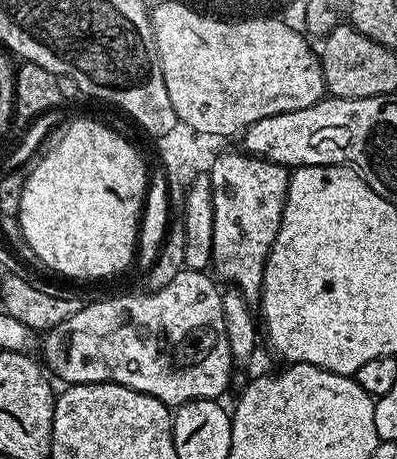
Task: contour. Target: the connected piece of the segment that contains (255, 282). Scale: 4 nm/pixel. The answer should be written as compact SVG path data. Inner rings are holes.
M223 151L213 163L209 175L213 212L213 272L248 302L257 302L262 296L266 257L280 231L290 173L287 166L265 161L263 157L252 157L245 151Z

